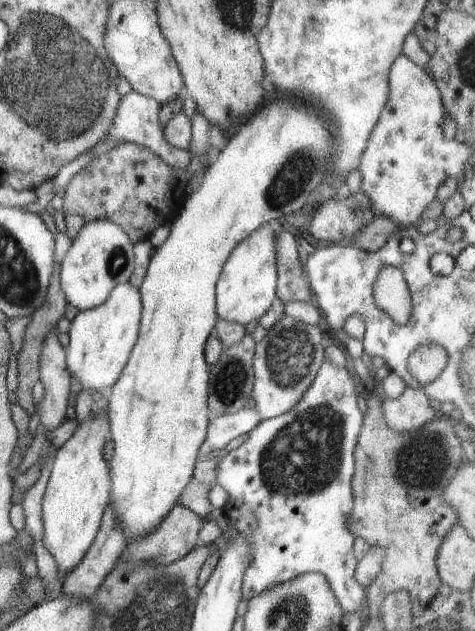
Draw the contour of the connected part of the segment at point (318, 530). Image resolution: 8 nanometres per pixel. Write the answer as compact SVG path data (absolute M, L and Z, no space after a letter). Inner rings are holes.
M323 358L316 378L303 396L303 399L291 410L282 416L277 416L262 421L253 431L248 433L248 438L237 448L231 450L225 457L220 458L220 464L217 466L216 482L221 486L229 496L229 501L225 504L225 513L233 526L237 527L237 533L248 543L250 561L242 577L241 595L245 600L251 600L259 594L271 591L279 584L289 580L294 580L297 576L304 573L320 573L325 576L333 595L343 613L353 614L361 610L362 603L365 602L364 589L356 582L354 571L357 560L354 558L354 540L353 534L347 529L346 521L348 514L353 507L354 497L352 494L351 480L354 474L354 451L358 442L359 434L364 425L364 416L359 410L357 398L359 396L359 384L353 379L353 372L343 366L337 366Z

